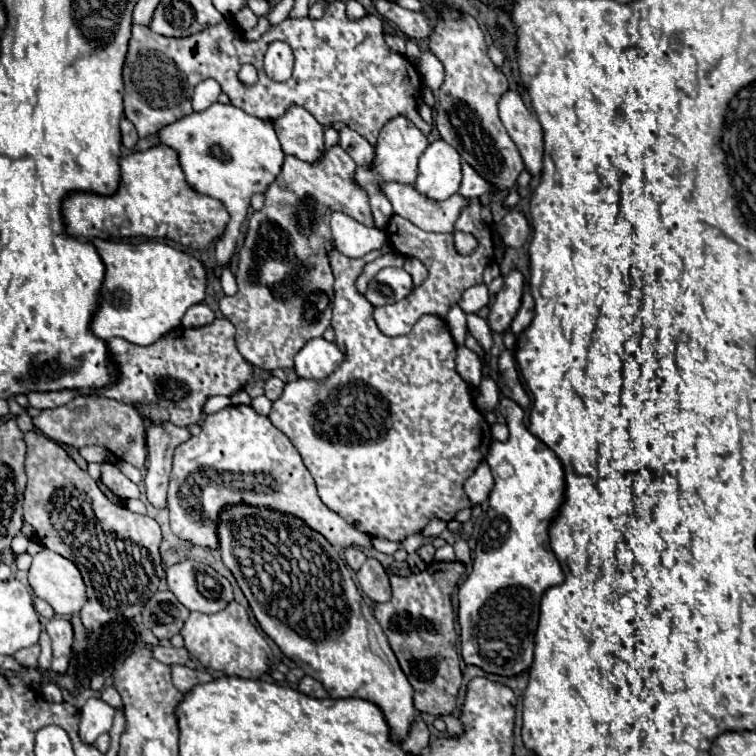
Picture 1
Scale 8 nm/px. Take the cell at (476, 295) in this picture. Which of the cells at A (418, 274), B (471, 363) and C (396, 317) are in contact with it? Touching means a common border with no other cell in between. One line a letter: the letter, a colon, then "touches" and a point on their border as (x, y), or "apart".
A: apart
B: apart
C: touches (468, 288)

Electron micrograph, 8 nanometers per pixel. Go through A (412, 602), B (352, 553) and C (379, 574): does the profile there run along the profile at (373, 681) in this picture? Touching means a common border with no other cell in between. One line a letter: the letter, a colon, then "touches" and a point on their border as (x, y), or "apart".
A: touches (392, 648)
B: touches (347, 564)
C: touches (359, 589)

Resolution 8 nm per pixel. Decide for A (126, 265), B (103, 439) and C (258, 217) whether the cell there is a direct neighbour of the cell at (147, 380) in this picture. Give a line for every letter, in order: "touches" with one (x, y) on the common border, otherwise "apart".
A: touches (141, 344)
B: touches (120, 401)
C: touches (235, 341)

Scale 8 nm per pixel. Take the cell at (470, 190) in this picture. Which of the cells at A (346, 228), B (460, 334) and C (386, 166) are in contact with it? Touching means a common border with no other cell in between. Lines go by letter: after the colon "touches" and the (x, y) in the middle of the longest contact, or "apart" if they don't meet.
A: apart
B: apart
C: apart

